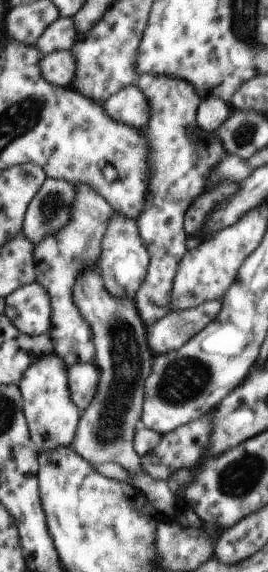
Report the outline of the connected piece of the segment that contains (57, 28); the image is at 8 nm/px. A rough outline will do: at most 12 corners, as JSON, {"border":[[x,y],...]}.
{"border":[[71,17],[55,20],[38,39],[41,54],[70,50],[78,32]]}

